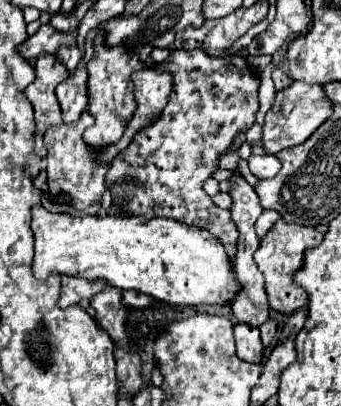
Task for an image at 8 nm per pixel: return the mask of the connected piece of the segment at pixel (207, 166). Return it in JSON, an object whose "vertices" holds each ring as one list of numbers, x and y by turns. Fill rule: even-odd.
{"vertices":[[172,49,170,57,164,63,158,63,154,69,164,69,174,75,174,87,170,93,170,101,162,119,158,123,142,129,126,151,118,153,110,163,110,169,104,177,106,187,112,193,112,205,124,209,128,215,142,217,172,217,180,223,204,227,218,239,222,239,230,259,236,251,238,231,234,231,234,223,230,223,230,211,224,211,212,203,212,199,204,193,202,183,212,177,218,169,218,157,232,145,232,139,238,131,244,131,254,125,258,111,258,77,250,71,244,57,210,57,202,49]]}

